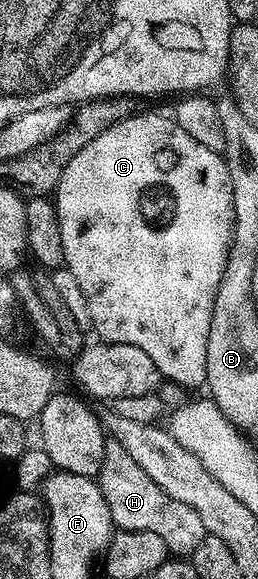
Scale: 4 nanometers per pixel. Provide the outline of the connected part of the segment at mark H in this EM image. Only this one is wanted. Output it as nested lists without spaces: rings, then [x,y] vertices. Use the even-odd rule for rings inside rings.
[[[109,440],[105,446],[101,474],[99,477],[101,493],[107,502],[107,510],[111,510],[114,525],[120,530],[151,530],[151,534],[159,534],[163,542],[167,542],[170,553],[178,557],[188,557],[203,542],[206,536],[205,527],[199,514],[191,506],[183,506],[183,502],[175,502],[147,473],[131,459],[131,454],[119,446],[119,442]]]

